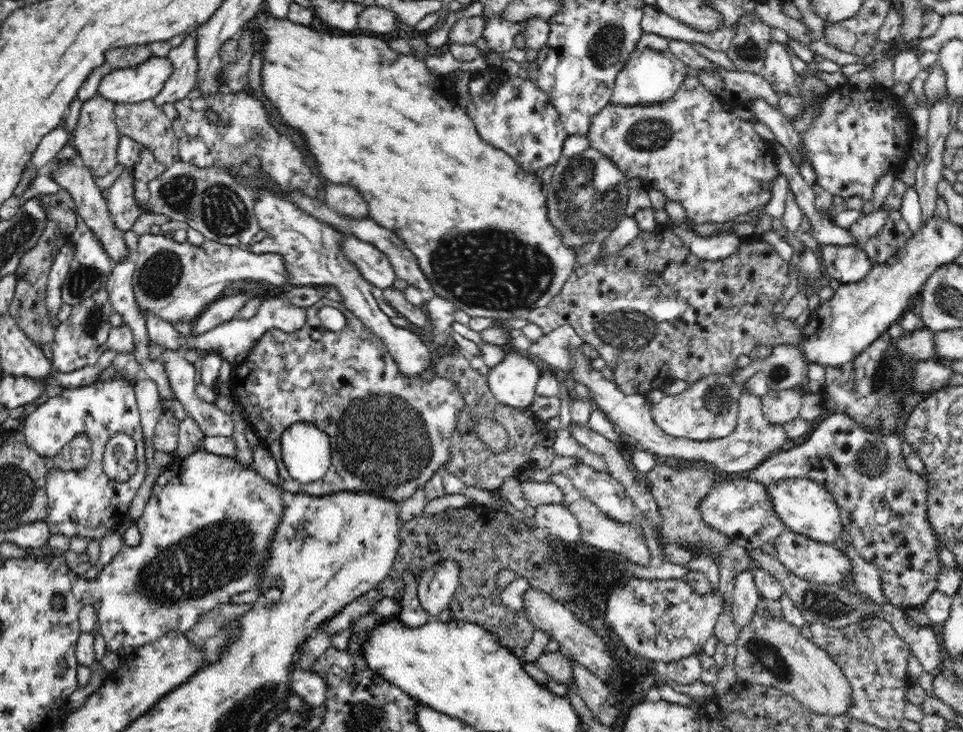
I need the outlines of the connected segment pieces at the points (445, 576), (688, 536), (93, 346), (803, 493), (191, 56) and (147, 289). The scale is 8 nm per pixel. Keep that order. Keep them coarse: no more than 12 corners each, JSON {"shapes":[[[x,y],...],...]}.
{"shapes":[[[440,560],[419,580],[430,619],[448,609],[458,588],[457,562]],[[658,462],[644,476],[658,544],[718,565],[732,541],[702,498],[732,476],[711,463]],[[105,287],[84,306],[90,320],[58,323],[52,366],[96,366],[109,349],[115,313]],[[807,478],[770,484],[787,529],[826,545],[844,524],[834,495]],[[186,34],[167,58],[174,66],[162,92],[162,106],[184,98],[196,85],[198,37]],[[139,236],[136,305],[193,322],[232,282],[283,284],[272,252]]]}

